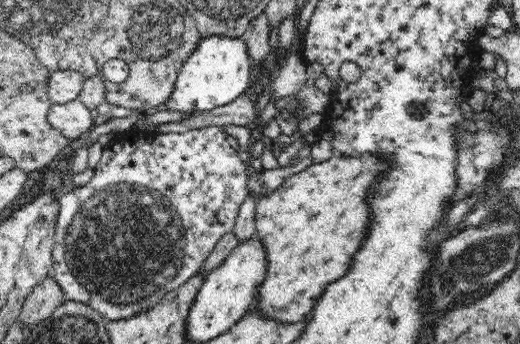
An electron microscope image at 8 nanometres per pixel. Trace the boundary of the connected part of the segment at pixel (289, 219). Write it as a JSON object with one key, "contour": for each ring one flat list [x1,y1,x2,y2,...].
{"contour":[[334,155,325,162,312,164,305,170,293,174,284,180,282,186,269,195,261,196,256,202,254,214,254,227,256,227,256,239,266,248,266,260,268,260,268,272,266,278,258,284,253,308,260,310,264,318,280,320,284,324,294,324,304,320,324,288,346,276,352,260,352,252,356,252,364,240,366,228,370,224,370,206,366,202,368,188,374,190,376,176,372,170,380,168,380,159,374,155,367,157,336,157]]}

